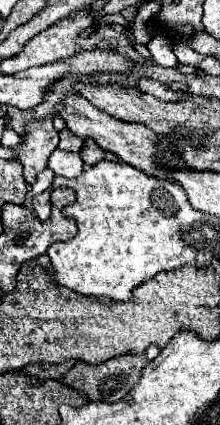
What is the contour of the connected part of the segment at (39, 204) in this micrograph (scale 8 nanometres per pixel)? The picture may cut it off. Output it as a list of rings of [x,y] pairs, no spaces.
[[[47,189],[45,193],[33,197],[33,211],[35,211],[37,217],[45,217],[45,219],[47,219],[47,215],[49,215],[49,211],[51,211],[49,195],[51,195],[51,189]]]

